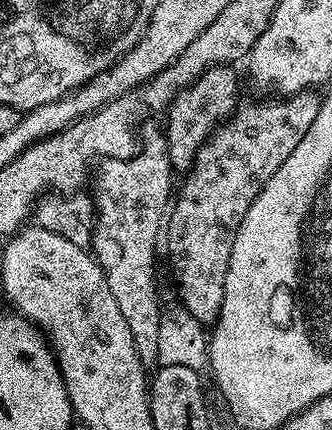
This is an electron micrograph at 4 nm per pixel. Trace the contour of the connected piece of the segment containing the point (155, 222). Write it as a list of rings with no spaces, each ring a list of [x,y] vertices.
[[[157,130],[143,135],[143,142],[133,158],[104,160],[96,168],[95,178],[92,180],[94,183],[91,198],[95,208],[95,222],[91,254],[107,277],[107,285],[111,289],[111,294],[115,296],[119,310],[123,312],[123,318],[127,320],[127,329],[131,329],[135,349],[146,369],[152,368],[160,357],[159,329],[163,312],[161,313],[161,307],[157,304],[157,238],[160,235],[162,238],[163,224],[171,207],[171,196],[175,191],[173,178],[175,172],[171,165],[171,157],[167,153],[167,141],[164,134]]]

